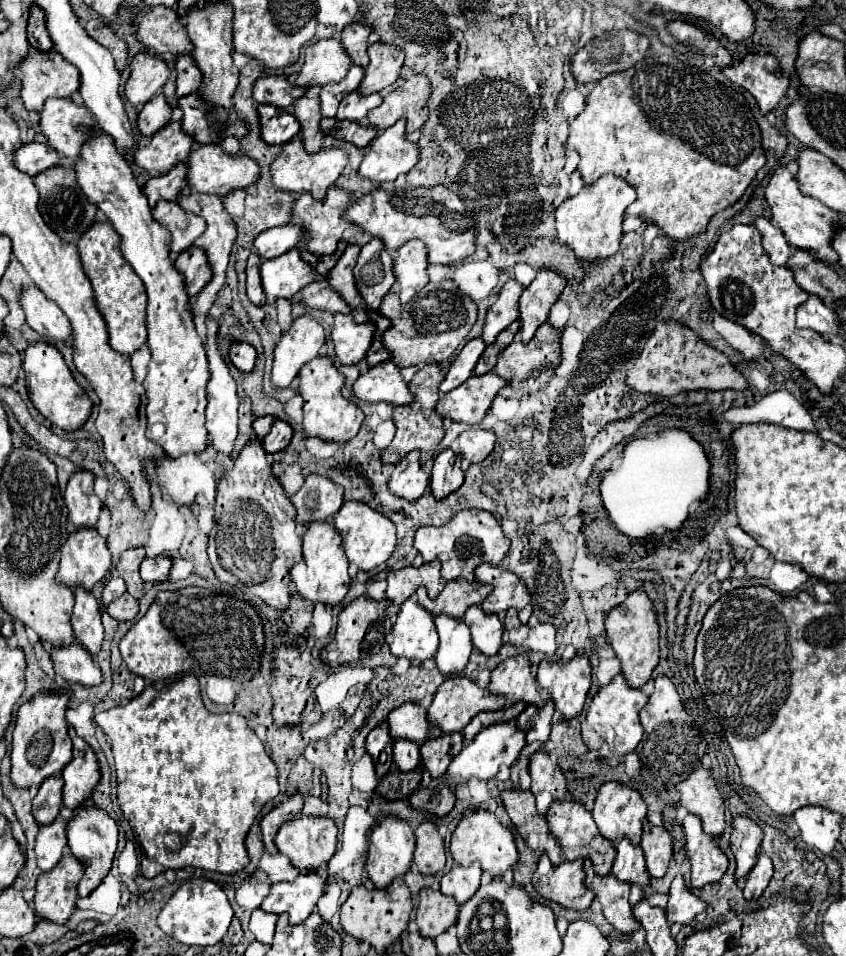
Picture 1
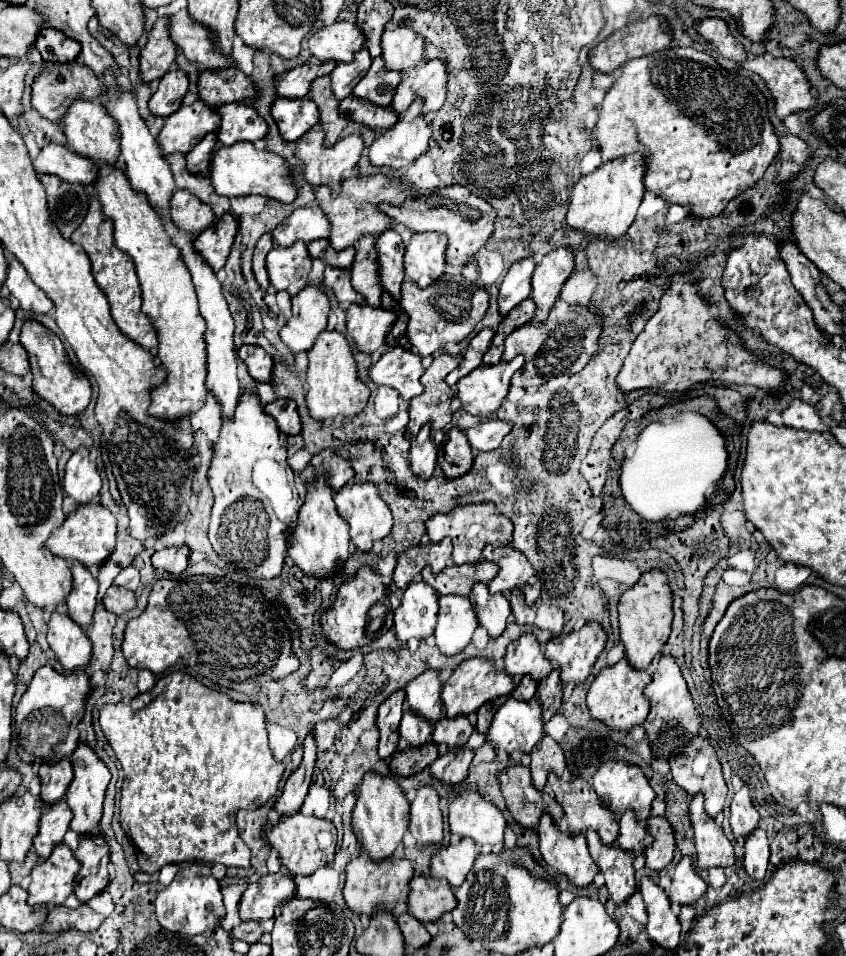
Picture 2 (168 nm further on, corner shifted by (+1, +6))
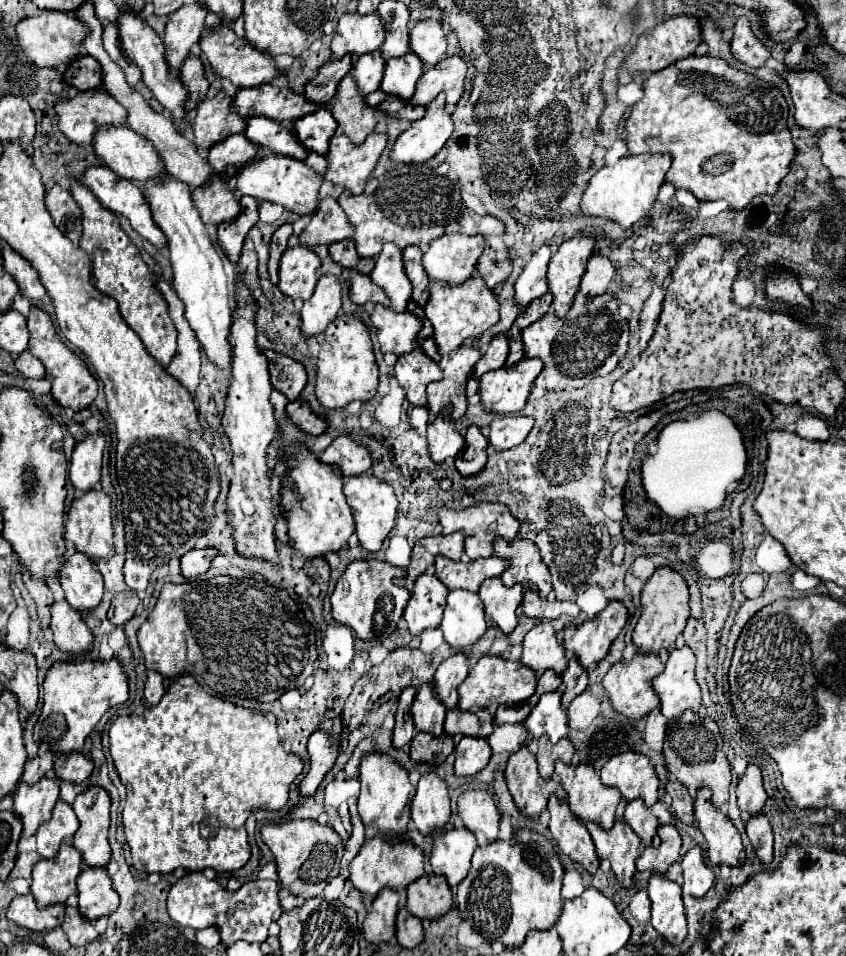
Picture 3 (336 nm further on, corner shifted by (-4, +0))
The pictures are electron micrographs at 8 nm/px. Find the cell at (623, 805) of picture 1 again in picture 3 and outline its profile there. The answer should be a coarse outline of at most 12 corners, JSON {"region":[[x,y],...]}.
{"region":[[644,754],[612,756],[600,770],[604,786],[626,802],[658,802],[658,776]]}

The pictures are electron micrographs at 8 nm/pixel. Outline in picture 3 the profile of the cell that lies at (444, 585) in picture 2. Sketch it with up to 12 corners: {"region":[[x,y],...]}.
{"region":[[436,558],[436,578],[448,590],[478,592],[506,570],[504,558]]}

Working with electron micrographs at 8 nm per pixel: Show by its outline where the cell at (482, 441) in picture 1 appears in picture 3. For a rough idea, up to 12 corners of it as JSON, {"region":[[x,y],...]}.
{"region":[[500,416],[490,424],[488,442],[496,450],[518,446],[534,418]]}

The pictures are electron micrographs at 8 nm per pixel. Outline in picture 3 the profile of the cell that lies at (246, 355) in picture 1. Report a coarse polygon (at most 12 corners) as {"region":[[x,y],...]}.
{"region":[[272,350],[268,358],[272,386],[296,400],[306,386],[300,362]]}

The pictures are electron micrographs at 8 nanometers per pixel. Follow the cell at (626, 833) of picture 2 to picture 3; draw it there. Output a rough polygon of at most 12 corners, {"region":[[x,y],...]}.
{"region":[[642,800],[626,806],[624,822],[642,840],[658,846],[658,820]]}

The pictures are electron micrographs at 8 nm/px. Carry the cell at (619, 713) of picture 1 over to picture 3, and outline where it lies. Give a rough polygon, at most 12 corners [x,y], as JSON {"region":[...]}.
{"region":[[656,654],[614,664],[602,680],[610,704],[628,720],[658,708]]}

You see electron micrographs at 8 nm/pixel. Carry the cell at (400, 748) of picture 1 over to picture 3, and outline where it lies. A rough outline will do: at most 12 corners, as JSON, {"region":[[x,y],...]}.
{"region":[[430,684],[418,690],[410,712],[418,732],[444,732],[446,708]]}

